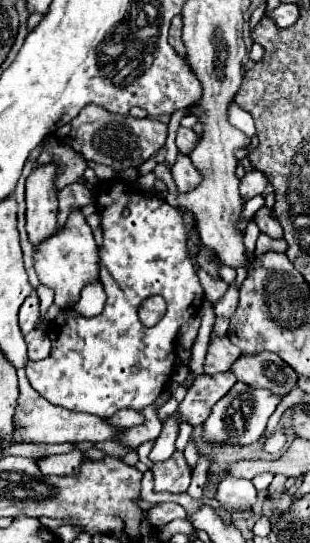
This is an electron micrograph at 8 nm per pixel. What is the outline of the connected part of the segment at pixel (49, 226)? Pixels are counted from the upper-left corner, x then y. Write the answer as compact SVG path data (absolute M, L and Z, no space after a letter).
M55 163L35 167L27 177L27 233L33 245L39 245L57 231L57 187L55 187Z

